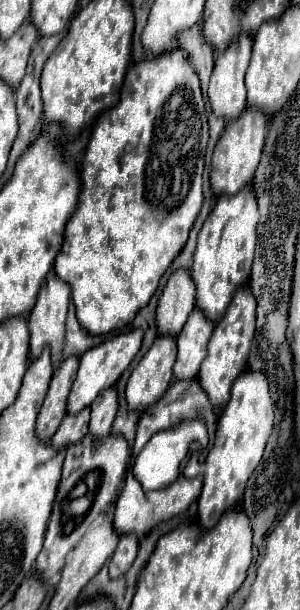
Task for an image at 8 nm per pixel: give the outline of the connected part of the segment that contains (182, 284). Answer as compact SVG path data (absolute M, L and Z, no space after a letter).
M178 269L168 277L156 309L156 325L162 335L178 337L188 315L194 311L196 287L186 269Z

